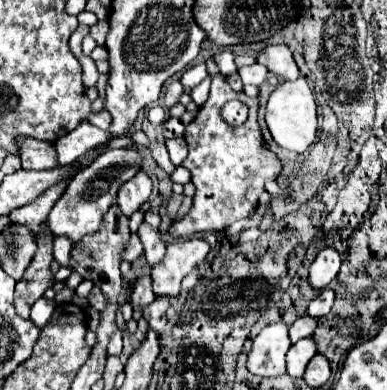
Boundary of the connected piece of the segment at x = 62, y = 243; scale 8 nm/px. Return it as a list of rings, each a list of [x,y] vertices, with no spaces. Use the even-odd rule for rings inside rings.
[[[55,238],[55,260],[61,266],[69,268],[69,250],[73,248],[73,244],[69,242],[69,238]]]

